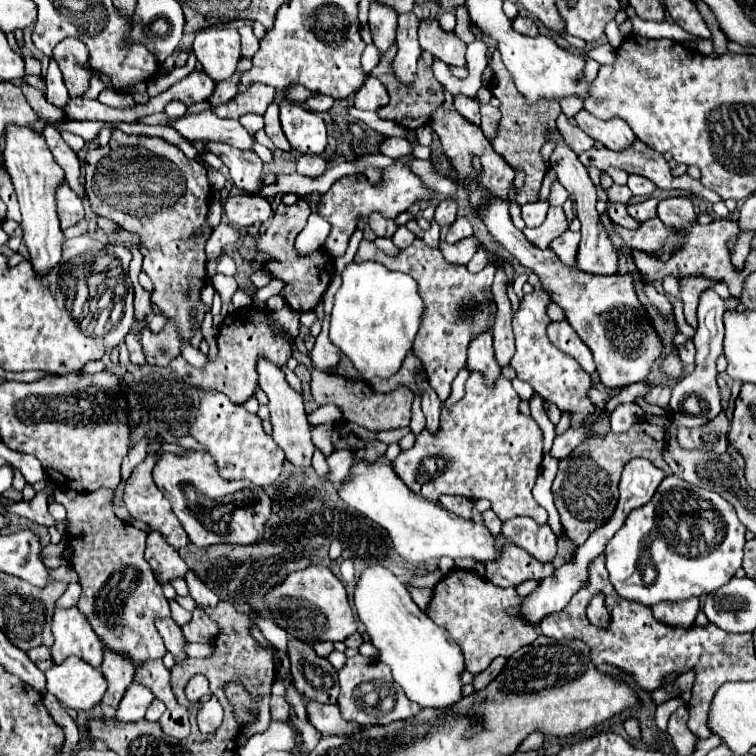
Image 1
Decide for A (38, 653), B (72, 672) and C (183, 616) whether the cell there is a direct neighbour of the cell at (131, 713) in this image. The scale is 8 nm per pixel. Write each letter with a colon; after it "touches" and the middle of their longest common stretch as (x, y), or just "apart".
A: apart
B: apart
C: apart

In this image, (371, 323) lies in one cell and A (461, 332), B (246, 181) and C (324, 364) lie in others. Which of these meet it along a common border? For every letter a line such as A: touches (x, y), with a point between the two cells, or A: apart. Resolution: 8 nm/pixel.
A: touches (415, 283)
B: apart
C: touches (334, 344)

